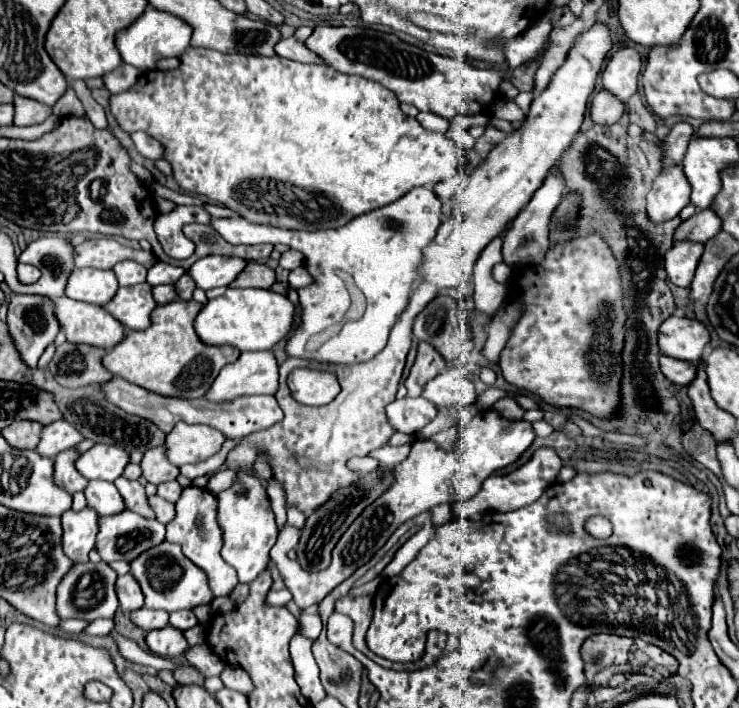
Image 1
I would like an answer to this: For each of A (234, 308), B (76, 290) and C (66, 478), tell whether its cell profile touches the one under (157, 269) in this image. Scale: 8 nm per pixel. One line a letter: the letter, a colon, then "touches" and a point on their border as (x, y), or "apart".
A: apart
B: apart
C: apart

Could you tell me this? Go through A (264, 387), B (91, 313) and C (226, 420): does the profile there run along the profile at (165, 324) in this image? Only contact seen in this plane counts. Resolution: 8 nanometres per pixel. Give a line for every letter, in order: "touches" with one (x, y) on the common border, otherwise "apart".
A: touches (219, 373)
B: touches (118, 342)
C: touches (155, 392)

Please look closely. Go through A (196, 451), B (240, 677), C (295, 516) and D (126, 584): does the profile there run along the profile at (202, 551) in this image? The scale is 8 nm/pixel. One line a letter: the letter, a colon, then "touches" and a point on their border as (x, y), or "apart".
A: apart
B: apart
C: apart
D: apart

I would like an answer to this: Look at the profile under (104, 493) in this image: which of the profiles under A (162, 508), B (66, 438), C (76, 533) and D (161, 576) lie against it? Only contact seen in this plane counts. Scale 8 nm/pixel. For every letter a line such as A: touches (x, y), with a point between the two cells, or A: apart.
A: apart
B: apart
C: touches (93, 510)
D: apart

